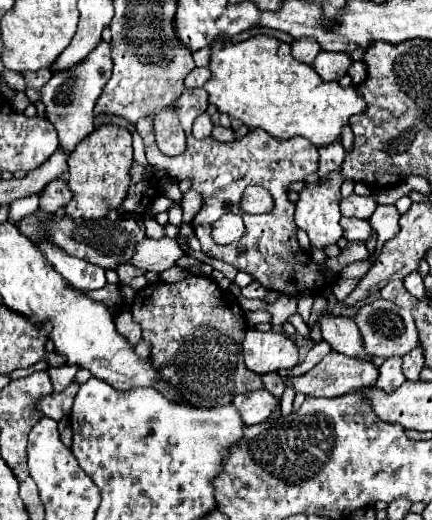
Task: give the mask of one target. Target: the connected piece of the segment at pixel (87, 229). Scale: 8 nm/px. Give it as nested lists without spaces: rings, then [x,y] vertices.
[[[36,210],[34,214],[22,218],[16,226],[26,238],[36,240],[40,234],[44,234],[44,226],[40,226],[40,222],[48,224],[48,236],[54,244],[58,244],[68,254],[82,258],[86,262],[92,262],[100,268],[116,268],[116,266],[128,262],[128,258],[132,258],[132,250],[134,250],[136,240],[144,238],[144,220],[136,218],[136,214],[122,216],[114,222],[104,220],[104,218],[102,220],[70,220],[68,216],[54,220],[52,214],[44,214],[42,210]]]

